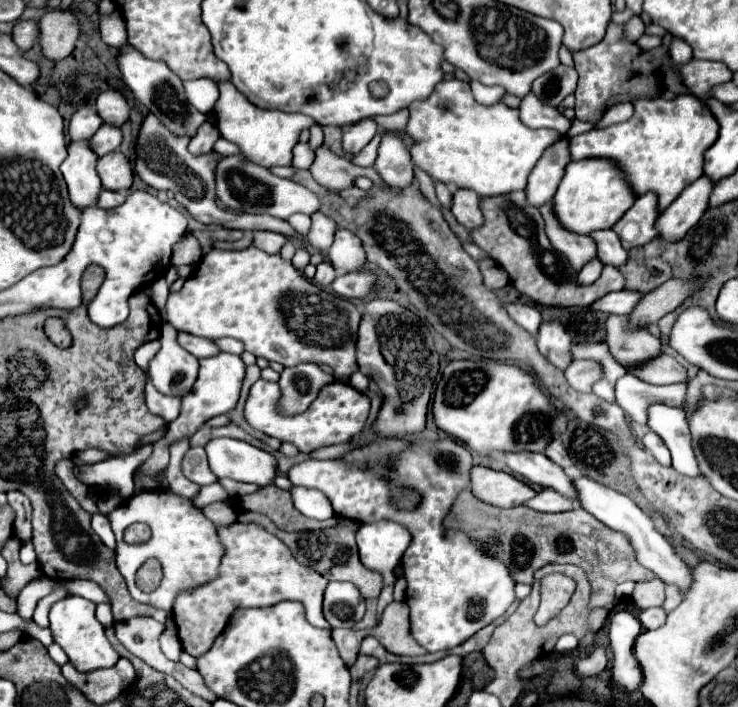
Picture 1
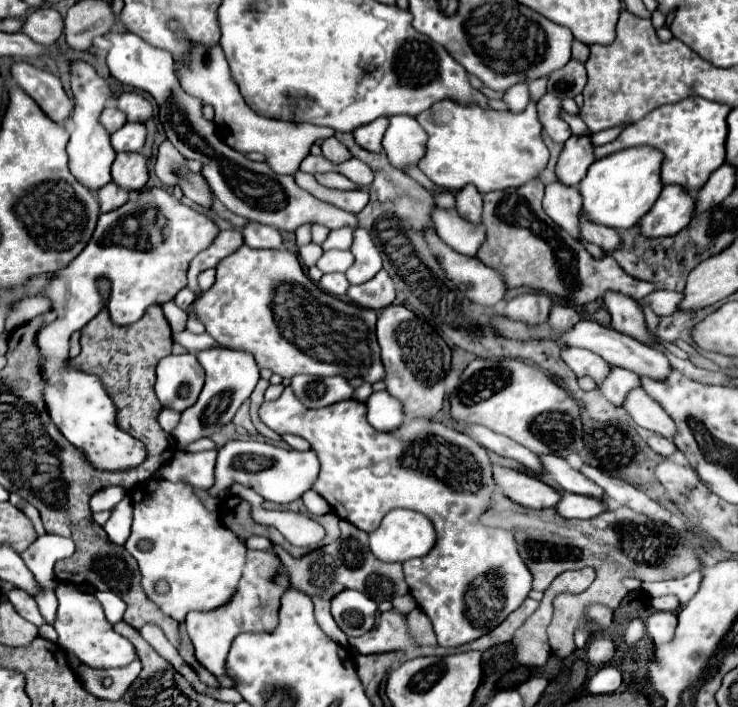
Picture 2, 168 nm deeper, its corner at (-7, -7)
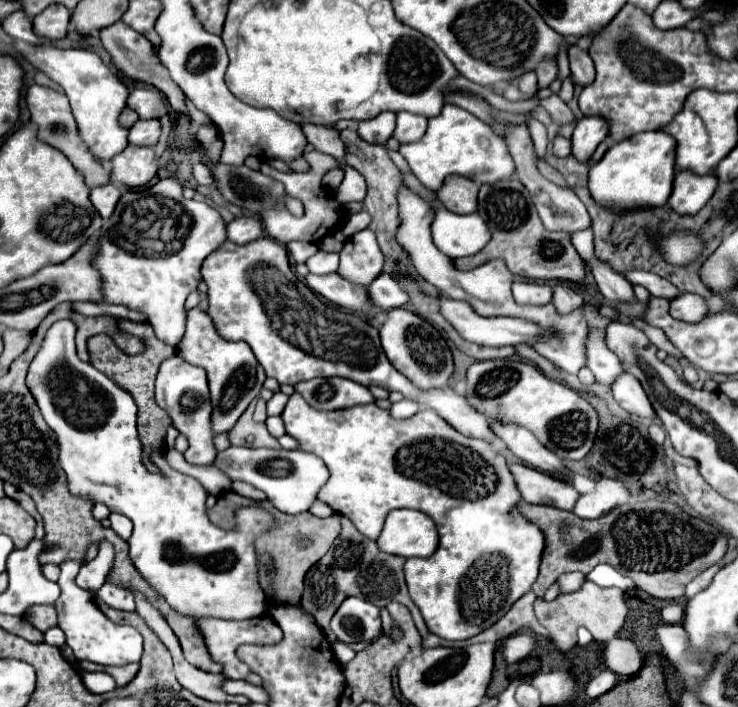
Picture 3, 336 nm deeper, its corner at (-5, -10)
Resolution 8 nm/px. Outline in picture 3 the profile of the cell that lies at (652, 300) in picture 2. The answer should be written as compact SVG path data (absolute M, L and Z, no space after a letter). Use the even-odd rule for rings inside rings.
M679 294L669 302L669 314L673 314L673 318L677 320L699 322L701 318L705 318L707 306L705 300L697 294Z

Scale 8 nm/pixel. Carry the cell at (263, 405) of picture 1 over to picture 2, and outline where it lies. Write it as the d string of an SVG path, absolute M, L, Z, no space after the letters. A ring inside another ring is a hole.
M285 387L283 395L277 401L263 403L261 407L261 421L267 427L277 431L279 435L301 433L301 437L311 443L321 461L321 487L313 489L327 499L327 503L339 513L341 519L353 523L367 533L375 531L381 519L397 507L419 511L433 521L437 531L437 545L431 549L429 555L421 559L409 559L402 565L409 593L415 597L421 611L425 611L431 619L439 645L457 647L485 635L525 601L531 591L533 575L517 551L515 535L501 527L485 527L479 521L479 517L491 507L491 495L499 487L497 483L493 483L487 449L475 443L469 435L451 429L439 421L419 417L413 419L411 439L391 439L391 433L379 433L369 425L365 403L349 399L331 407L307 409L295 397L291 387Z

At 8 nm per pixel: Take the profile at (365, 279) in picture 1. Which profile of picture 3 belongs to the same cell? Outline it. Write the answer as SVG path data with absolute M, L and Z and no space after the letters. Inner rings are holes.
M379 274L369 286L369 300L373 304L373 308L377 310L391 310L391 308L399 308L407 302L407 294L397 286L397 282L393 282L393 278L389 278L389 274Z

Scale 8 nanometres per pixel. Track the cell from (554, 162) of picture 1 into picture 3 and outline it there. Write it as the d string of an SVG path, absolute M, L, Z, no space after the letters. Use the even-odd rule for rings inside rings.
M581 118L571 136L571 154L579 162L589 162L599 142L607 138L607 126L601 118Z

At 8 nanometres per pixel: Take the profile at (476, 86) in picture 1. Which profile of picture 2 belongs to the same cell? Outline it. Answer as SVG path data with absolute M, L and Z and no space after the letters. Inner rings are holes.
M525 83L513 85L511 89L507 89L503 101L509 105L509 109L511 109L513 113L523 111L525 105L527 105L527 101L529 101L529 89L527 89L527 85L525 85Z

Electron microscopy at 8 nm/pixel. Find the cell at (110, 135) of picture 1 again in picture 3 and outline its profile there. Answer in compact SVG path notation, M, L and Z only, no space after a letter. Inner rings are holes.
M137 120L129 128L127 142L135 146L155 146L159 134L161 134L159 120Z

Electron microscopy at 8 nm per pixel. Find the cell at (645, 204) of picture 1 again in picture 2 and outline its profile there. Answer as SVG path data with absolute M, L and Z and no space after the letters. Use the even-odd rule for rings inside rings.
M665 185L657 203L651 207L651 211L641 219L641 233L649 235L649 237L659 237L659 235L675 235L679 233L683 227L687 227L687 223L691 221L695 213L695 193L687 193L687 189L683 189L681 185Z

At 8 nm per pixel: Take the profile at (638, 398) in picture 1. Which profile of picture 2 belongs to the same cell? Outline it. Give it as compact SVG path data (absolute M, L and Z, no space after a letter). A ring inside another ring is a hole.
M611 367L611 375L607 375L607 379L603 379L599 389L613 405L621 405L625 395L639 385L641 383L635 373L623 369L623 367Z

